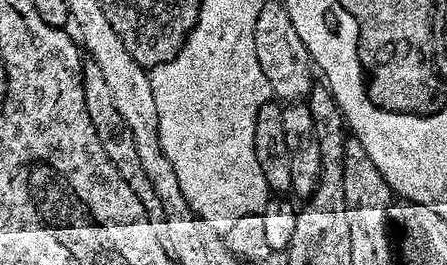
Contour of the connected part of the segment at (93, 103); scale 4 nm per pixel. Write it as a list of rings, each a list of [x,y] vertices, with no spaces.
[[[91,60],[84,63],[81,83],[87,104],[87,116],[91,116],[95,136],[99,136],[99,144],[103,144],[103,152],[107,152],[107,160],[111,160],[115,172],[123,176],[127,188],[131,188],[131,192],[139,196],[139,204],[143,204],[150,220],[155,224],[160,223],[163,219],[163,204],[159,204],[159,196],[155,196],[155,188],[151,188],[151,180],[147,180],[147,175],[143,173],[143,168],[139,164],[139,155],[135,149],[135,140],[131,136],[131,128],[123,124],[123,116],[119,116],[119,108],[115,108],[111,100],[111,91],[107,88],[107,80],[103,80],[103,72],[99,72],[99,64]]]

